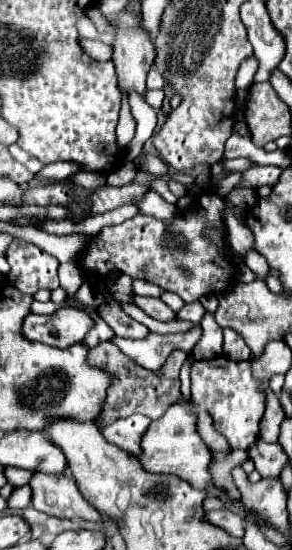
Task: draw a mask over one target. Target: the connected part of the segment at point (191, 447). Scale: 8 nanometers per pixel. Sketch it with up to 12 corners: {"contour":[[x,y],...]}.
{"contour":[[178,398],[142,436],[148,472],[174,474],[244,516],[218,488],[194,402]]}

